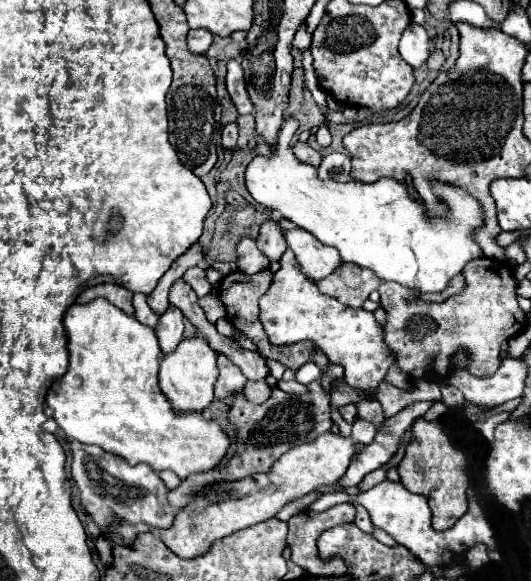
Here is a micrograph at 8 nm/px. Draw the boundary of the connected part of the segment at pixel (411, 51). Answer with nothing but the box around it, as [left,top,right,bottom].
[399,24,431,68]

